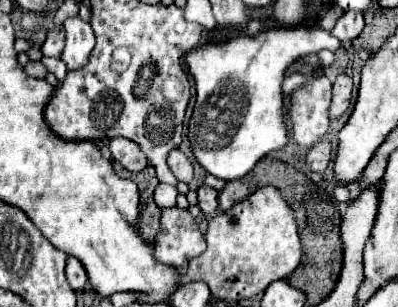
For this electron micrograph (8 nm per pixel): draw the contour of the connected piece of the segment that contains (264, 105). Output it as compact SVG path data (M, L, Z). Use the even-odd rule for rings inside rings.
M278 27L262 31L254 37L238 35L220 43L208 41L186 53L184 65L188 75L194 77L196 85L196 107L190 119L188 139L198 163L214 177L232 181L244 177L270 151L282 149L288 143L288 129L284 119L284 93L282 93L282 81L288 67L322 49L336 51L338 47L340 41L320 27Z

